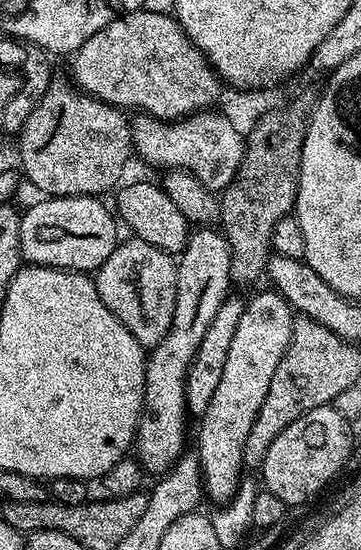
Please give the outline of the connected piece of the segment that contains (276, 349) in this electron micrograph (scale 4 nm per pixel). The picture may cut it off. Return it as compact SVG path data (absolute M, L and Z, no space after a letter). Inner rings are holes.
M272 288L251 297L245 303L239 329L231 339L227 361L223 364L223 376L215 387L215 396L205 414L200 415L201 431L197 434L195 453L201 462L203 494L213 504L230 502L243 477L243 444L251 436L251 424L259 416L259 408L267 400L267 388L271 388L271 376L291 344L291 332L295 311L283 295Z

